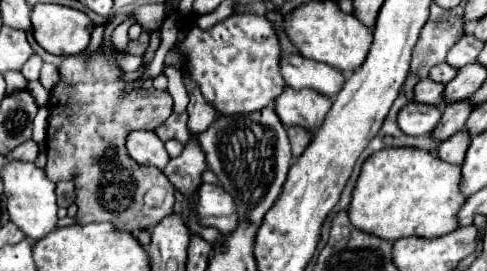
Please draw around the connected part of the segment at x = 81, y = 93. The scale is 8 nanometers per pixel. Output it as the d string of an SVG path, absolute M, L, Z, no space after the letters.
M99 48L87 58L87 52L69 56L59 66L59 82L49 94L49 118L47 118L47 166L45 174L51 182L73 180L77 194L77 222L111 222L121 230L133 232L137 228L151 228L173 212L173 184L167 176L153 166L139 166L127 152L125 140L133 130L155 130L171 116L173 98L167 90L143 88L143 78L133 80L135 86L127 90L123 70L115 56L107 56Z

